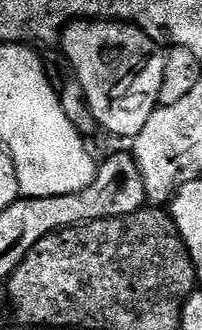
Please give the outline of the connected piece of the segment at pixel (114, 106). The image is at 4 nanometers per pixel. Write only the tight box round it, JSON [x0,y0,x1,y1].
[63,18,165,138]

